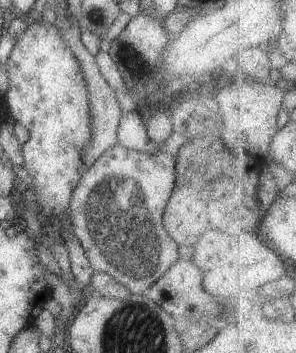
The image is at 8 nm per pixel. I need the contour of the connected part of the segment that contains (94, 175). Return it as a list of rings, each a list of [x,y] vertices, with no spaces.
[[[119,143],[109,147],[81,173],[69,200],[70,224],[94,272],[107,273],[131,294],[141,294],[179,259],[178,245],[162,224],[163,210],[174,183],[175,156],[161,150],[151,154],[138,152]]]

